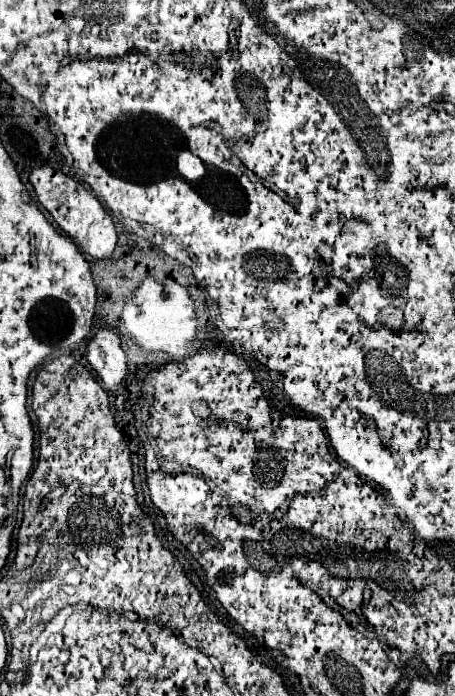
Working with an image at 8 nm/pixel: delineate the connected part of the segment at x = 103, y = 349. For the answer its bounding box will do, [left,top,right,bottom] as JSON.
[88,329,128,389]

